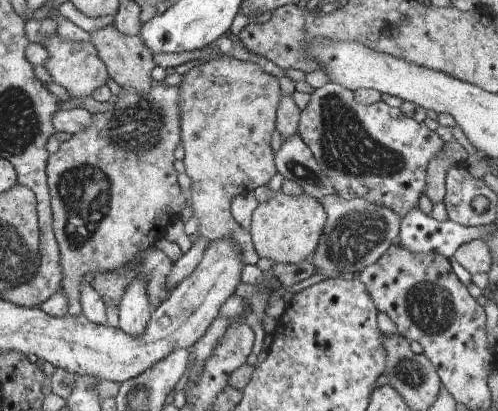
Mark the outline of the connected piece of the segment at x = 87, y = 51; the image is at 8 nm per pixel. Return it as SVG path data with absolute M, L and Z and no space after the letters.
M56 31L54 35L44 39L43 46L48 51L48 59L43 66L46 67L46 71L52 77L52 81L62 85L71 98L88 97L94 89L98 89L106 83L106 77L109 75L106 73L105 63L91 41L88 43L85 41L68 41L68 39L62 39Z

